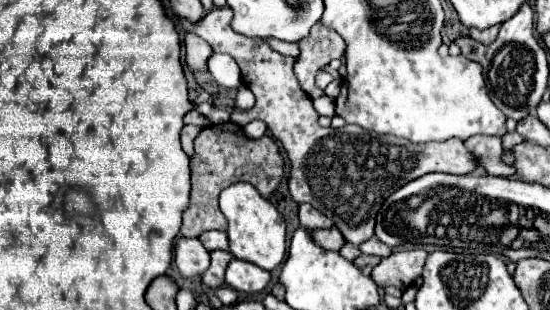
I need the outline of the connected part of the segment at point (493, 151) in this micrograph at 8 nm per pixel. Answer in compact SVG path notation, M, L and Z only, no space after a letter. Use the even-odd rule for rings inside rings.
M476 135L470 141L466 141L466 147L484 161L484 169L494 177L514 177L516 169L513 166L504 165L502 155L502 143L498 137L488 135Z

